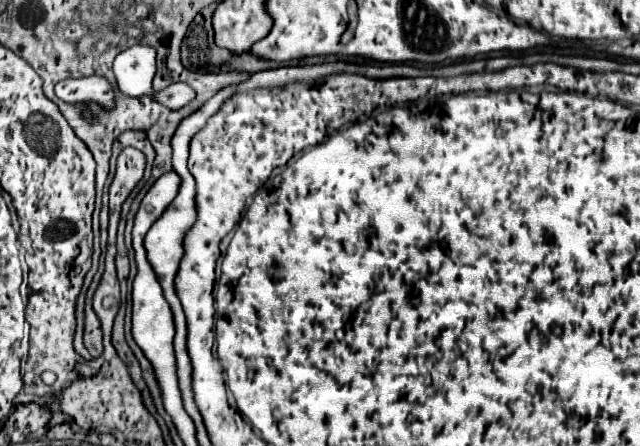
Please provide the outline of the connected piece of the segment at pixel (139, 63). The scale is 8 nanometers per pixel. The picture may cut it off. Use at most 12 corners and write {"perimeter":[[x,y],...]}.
{"perimeter":[[123,50],[113,62],[127,96],[155,94],[156,50]]}

